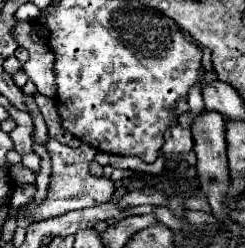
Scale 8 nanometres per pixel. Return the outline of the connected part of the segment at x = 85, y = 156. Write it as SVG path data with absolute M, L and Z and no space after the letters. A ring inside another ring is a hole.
M48 138L44 142L50 160L52 160L52 178L50 178L50 190L48 190L48 198L44 200L42 206L32 204L30 208L20 208L20 212L30 214L34 220L46 220L52 216L60 216L66 214L70 210L82 210L86 206L94 206L94 204L104 204L112 198L112 194L116 192L116 186L112 180L106 178L96 178L90 176L88 172L88 163L94 159L97 150L92 146L83 143L78 148L68 148L64 144L60 144L58 140Z

